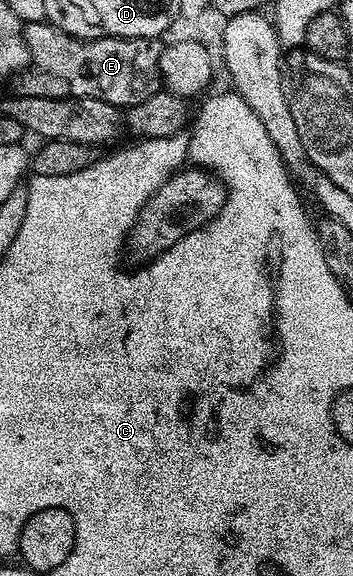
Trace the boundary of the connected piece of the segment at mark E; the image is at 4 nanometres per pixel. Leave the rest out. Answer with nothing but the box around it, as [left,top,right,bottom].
[18,21,165,109]

